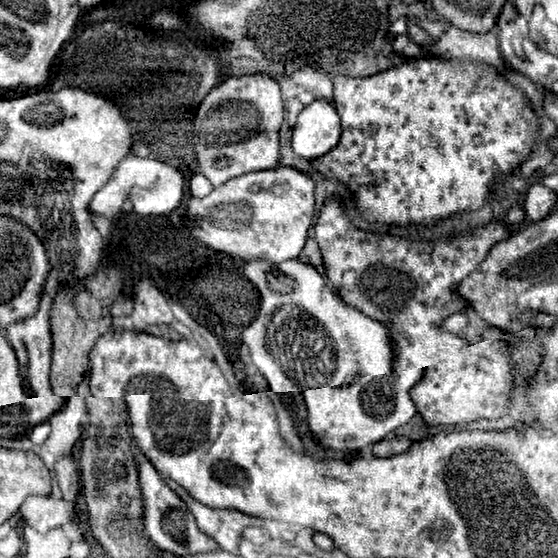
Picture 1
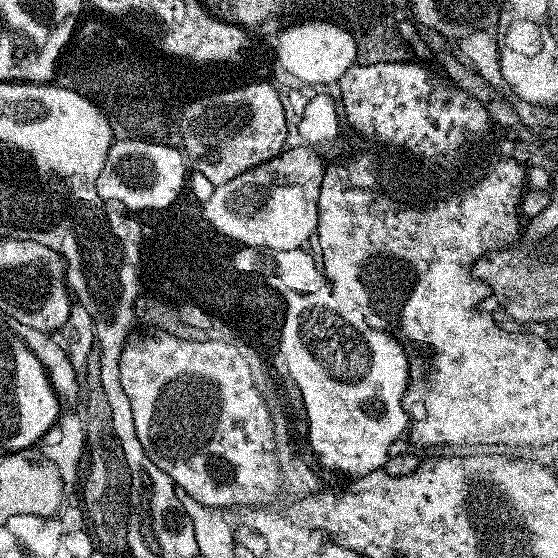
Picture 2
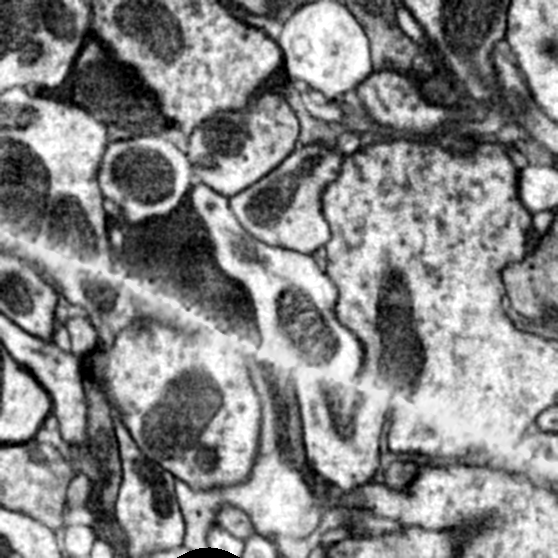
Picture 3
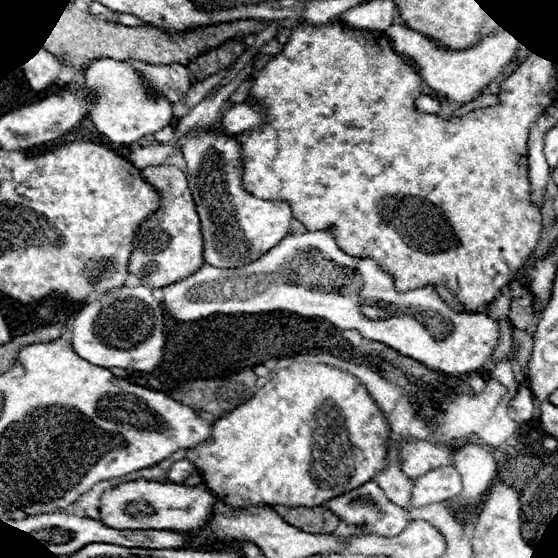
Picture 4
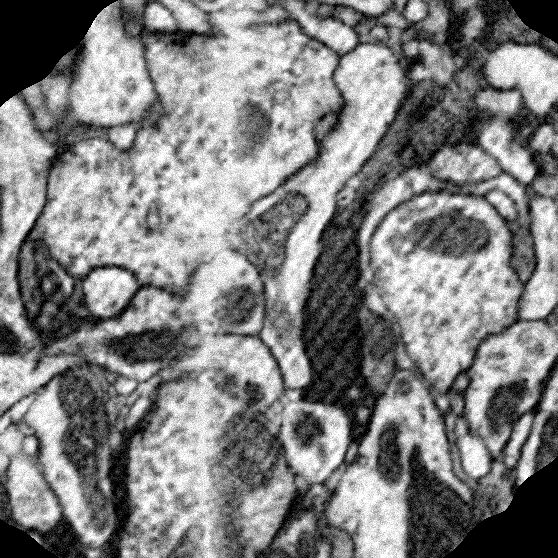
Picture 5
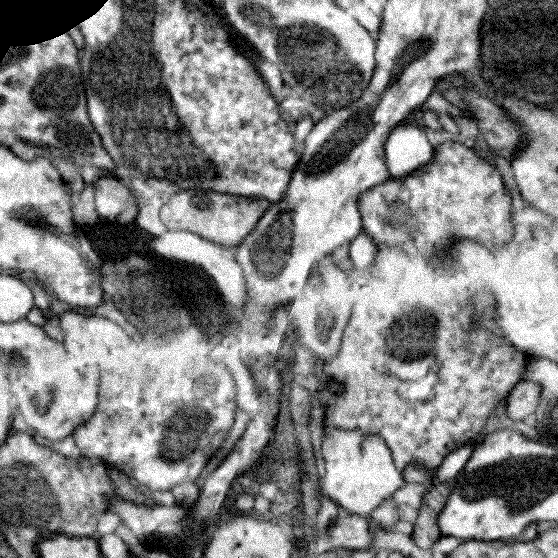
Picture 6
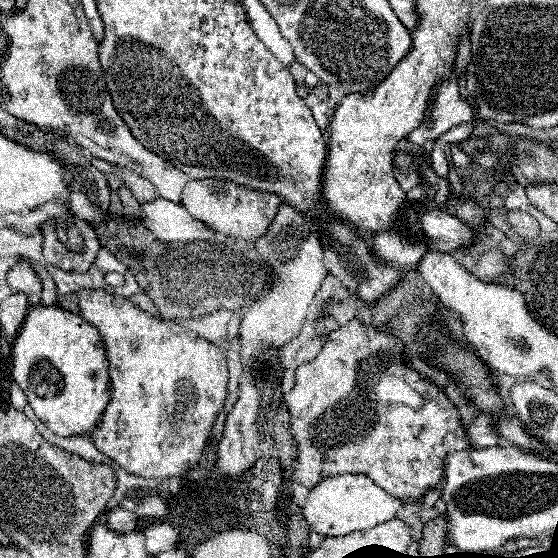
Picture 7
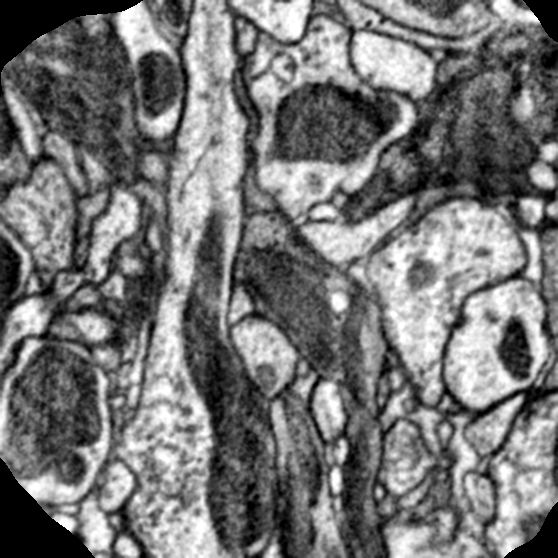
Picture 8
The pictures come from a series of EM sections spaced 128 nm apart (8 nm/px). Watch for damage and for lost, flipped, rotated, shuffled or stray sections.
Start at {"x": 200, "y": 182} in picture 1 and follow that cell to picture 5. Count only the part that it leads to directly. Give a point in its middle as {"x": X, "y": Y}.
{"x": 281, "y": 236}

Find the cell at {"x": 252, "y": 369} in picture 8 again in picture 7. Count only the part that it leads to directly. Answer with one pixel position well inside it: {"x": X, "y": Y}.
{"x": 237, "y": 212}

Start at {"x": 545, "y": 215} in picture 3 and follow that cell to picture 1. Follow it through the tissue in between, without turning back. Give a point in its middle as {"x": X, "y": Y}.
{"x": 540, "y": 200}

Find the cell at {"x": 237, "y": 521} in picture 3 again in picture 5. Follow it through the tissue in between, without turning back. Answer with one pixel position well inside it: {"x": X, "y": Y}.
{"x": 468, "y": 162}

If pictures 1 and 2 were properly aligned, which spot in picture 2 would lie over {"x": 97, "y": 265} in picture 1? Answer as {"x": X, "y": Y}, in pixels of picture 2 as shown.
{"x": 129, "y": 269}

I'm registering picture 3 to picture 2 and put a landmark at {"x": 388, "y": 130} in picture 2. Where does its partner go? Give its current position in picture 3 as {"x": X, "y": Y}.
{"x": 396, "y": 133}

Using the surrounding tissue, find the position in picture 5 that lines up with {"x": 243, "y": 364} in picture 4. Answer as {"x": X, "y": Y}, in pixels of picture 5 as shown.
{"x": 359, "y": 316}

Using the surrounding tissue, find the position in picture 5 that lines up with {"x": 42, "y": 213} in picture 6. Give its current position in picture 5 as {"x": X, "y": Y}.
{"x": 382, "y": 483}

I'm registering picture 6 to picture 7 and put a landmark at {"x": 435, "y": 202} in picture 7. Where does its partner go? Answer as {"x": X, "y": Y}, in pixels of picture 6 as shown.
{"x": 431, "y": 187}

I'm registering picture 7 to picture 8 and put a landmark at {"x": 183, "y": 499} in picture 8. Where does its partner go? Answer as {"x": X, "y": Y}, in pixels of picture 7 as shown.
{"x": 198, "y": 53}

